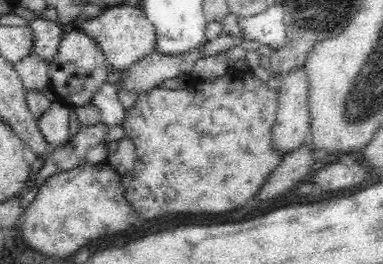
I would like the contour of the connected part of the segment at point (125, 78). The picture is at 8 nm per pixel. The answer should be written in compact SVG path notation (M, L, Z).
M207 22L204 33L204 41L192 47L190 51L180 55L168 55L161 51L154 51L137 61L130 69L122 72L121 83L128 91L150 91L158 88L164 79L181 77L188 79L196 61L204 57L202 48L222 33L221 22Z

